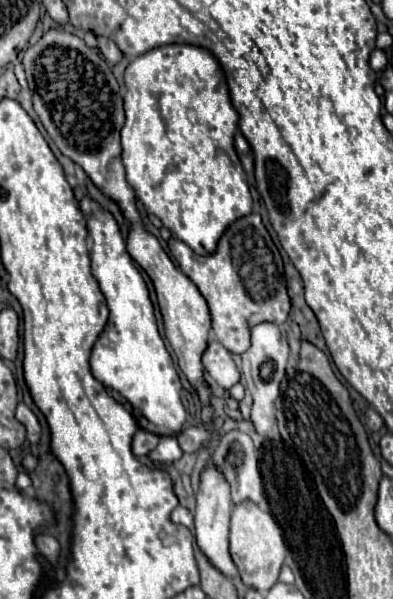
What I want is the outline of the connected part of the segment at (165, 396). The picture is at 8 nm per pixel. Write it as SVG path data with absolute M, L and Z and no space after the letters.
M89 196L81 200L81 210L87 214L87 228L93 238L93 276L97 278L109 308L107 326L99 334L91 352L91 374L103 386L117 390L133 406L137 424L147 426L147 432L153 432L155 436L177 436L187 418L181 402L183 386L171 354L159 336L147 284L125 250L125 240L115 218L109 212L103 212L103 208Z

